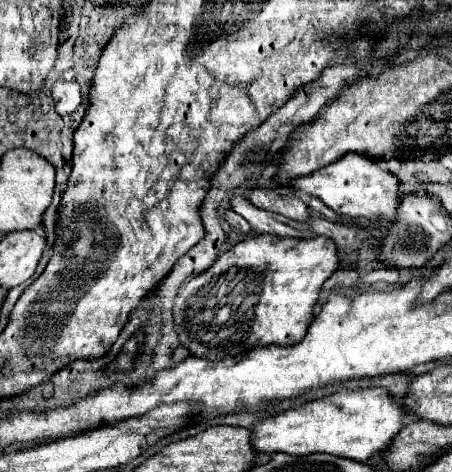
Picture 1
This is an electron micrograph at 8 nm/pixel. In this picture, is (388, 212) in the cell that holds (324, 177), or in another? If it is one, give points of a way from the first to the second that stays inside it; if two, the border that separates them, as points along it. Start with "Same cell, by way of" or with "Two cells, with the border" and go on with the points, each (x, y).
Same cell, by way of (349, 191), (376, 203)

